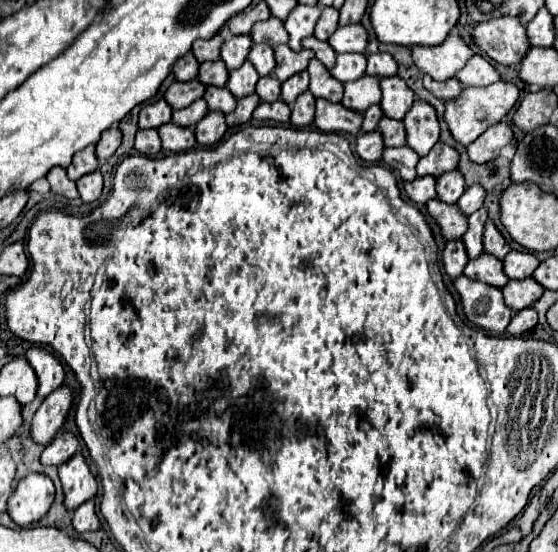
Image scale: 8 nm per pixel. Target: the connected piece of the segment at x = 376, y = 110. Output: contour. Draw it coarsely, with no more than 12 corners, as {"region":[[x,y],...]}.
{"region":[[367,108],[359,132],[375,130],[383,112]]}

